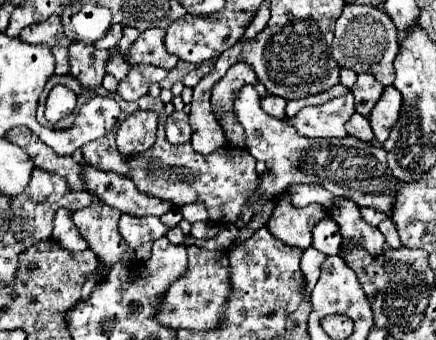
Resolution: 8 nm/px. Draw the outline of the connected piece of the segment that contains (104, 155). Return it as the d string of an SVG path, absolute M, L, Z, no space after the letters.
M144 96L132 104L126 102L126 114L124 112L120 114L120 122L136 110L154 110L158 114L158 132L156 132L154 146L148 148L146 152L124 158L118 152L118 148L114 146L116 128L112 128L112 132L108 134L106 140L94 140L94 142L88 142L80 148L84 162L88 166L98 168L98 170L116 172L120 176L126 176L136 184L136 188L142 194L154 196L160 200L168 200L174 206L184 206L190 202L202 202L202 204L206 204L206 210L210 214L210 222L220 224L220 226L234 224L240 218L244 206L250 202L250 198L256 192L256 176L258 176L254 170L256 158L246 148L236 148L236 146L228 146L228 144L222 150L212 152L208 156L194 152L190 142L170 144L164 136L166 112L164 112L164 102L160 98Z

